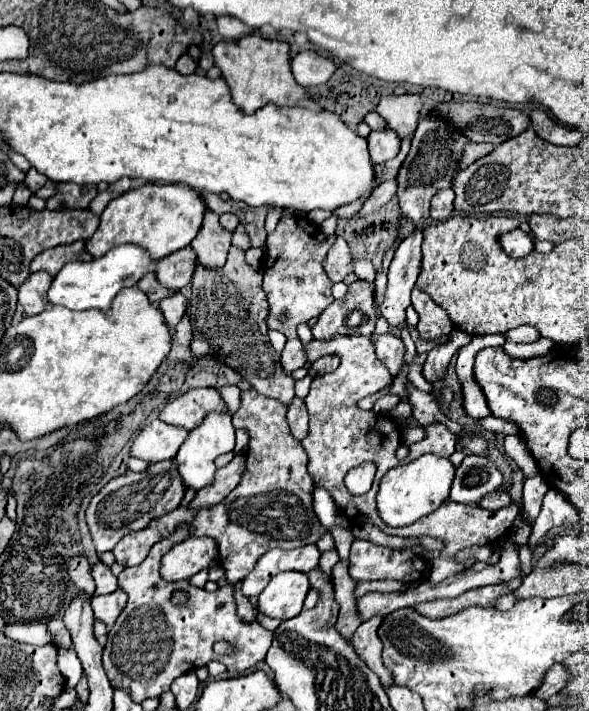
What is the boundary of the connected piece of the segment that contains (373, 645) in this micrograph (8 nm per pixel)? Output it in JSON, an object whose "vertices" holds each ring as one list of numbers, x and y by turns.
{"vertices":[[375,616,375,618,367,620,365,624,361,624,355,630,355,634,351,636,349,644,355,648,357,656,379,676,379,682,385,688,391,688,395,682,393,682,391,672,385,668,385,664,381,660,381,642,377,636,377,628,379,628,381,620,383,620,381,616]]}

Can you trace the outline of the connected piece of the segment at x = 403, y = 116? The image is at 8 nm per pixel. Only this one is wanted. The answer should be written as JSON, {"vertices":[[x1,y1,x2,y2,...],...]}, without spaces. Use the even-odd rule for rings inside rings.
{"vertices":[[417,94,403,96,385,96,377,106,377,114,383,116,391,130,397,132,399,138,409,138,417,130,421,100]]}

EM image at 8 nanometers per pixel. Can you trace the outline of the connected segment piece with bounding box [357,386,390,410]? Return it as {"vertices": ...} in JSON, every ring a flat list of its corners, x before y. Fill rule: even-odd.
{"vertices":[[390,386,375,394,367,396,367,398,361,398,361,400,357,402,357,408,361,408,361,410,371,410,371,408,373,408,373,404,375,404,375,400,379,399,381,396,385,396,385,394,388,394,389,388]]}

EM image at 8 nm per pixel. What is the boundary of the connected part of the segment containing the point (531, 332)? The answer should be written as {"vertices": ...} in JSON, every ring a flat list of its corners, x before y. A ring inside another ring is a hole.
{"vertices":[[519,326,519,328,513,328,509,332,505,332,507,340,511,342,523,342,523,344,531,344,539,338,539,332,533,328,533,326]]}

